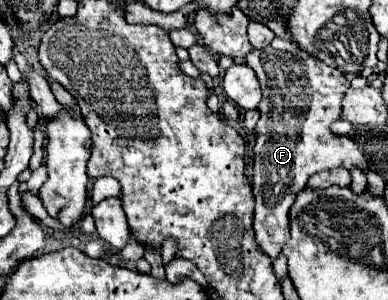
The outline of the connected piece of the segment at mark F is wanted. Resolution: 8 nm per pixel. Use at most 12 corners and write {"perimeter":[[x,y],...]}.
{"perimeter":[[272,47],[244,59],[262,85],[254,235],[274,261],[308,177],[364,169],[330,131],[340,69]]}

